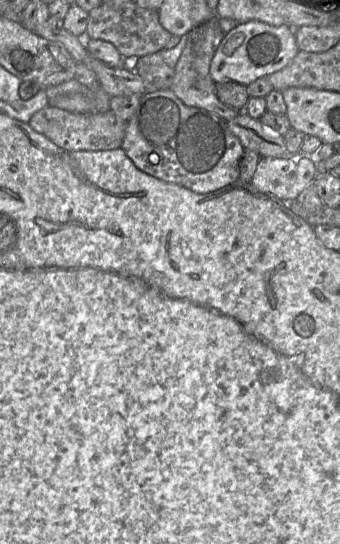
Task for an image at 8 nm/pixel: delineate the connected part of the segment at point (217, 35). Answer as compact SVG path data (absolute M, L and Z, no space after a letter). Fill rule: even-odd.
M214 16L186 34L185 47L174 67L174 78L170 90L185 105L212 112L229 121L241 111L222 103L215 90L215 82L210 76L211 60L224 37L218 16Z

